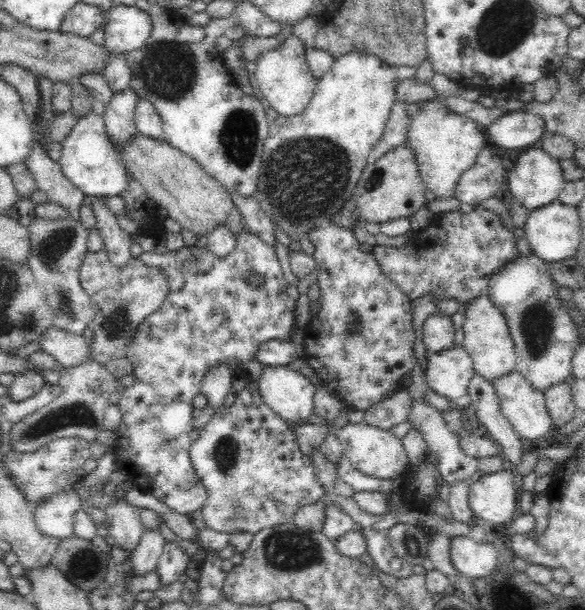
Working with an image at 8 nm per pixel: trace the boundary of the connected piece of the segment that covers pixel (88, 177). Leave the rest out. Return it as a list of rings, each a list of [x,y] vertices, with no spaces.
[[[100,71],[79,75],[77,79],[92,92],[92,109],[79,117],[76,125],[62,143],[63,150],[59,161],[61,172],[86,196],[104,196],[105,198],[122,196],[122,193],[129,189],[129,175],[127,169],[119,162],[104,121],[106,106],[114,91]]]

